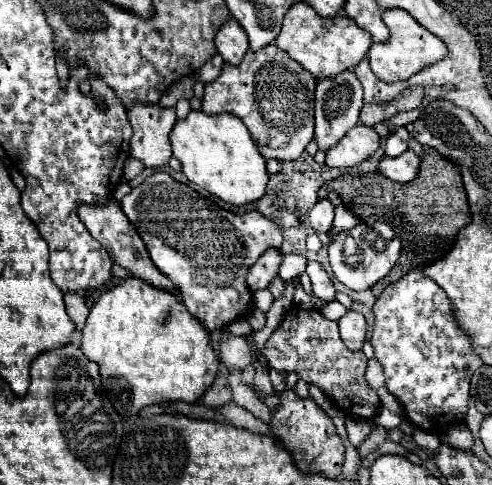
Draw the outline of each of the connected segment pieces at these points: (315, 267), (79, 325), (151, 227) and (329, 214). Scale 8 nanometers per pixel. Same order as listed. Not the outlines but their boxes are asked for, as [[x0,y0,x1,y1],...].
[[306,262,336,302],[64,294,88,332],[120,172,282,332],[308,200,334,232]]

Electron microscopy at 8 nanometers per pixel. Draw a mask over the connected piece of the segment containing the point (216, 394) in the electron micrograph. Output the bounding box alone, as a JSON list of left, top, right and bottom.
[202,374,232,408]

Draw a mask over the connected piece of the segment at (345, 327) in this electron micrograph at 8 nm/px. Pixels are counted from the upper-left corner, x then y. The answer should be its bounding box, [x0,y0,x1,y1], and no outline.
[340,310,366,350]

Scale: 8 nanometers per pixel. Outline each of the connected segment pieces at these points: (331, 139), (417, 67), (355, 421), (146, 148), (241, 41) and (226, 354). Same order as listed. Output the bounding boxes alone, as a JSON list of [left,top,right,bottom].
[[316,70,362,152],[368,10,448,82],[346,418,372,446],[128,102,176,168],[216,20,248,66],[220,335,252,368]]

